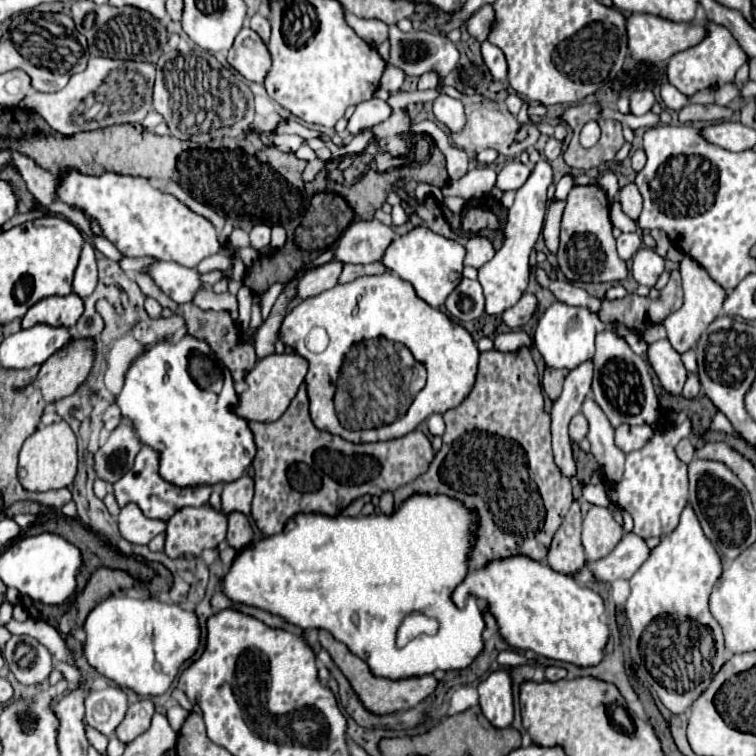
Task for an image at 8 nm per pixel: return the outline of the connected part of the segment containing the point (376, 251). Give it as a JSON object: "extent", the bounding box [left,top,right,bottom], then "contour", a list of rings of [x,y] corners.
{"extent":[334,220,396,264],"contour":[[[370,220],[370,222],[354,222],[350,224],[350,228],[344,232],[340,244],[338,244],[338,252],[334,256],[334,260],[342,260],[344,264],[370,264],[370,262],[378,262],[382,260],[386,248],[390,246],[390,242],[396,238],[394,230],[390,226],[380,224],[378,220]]]}

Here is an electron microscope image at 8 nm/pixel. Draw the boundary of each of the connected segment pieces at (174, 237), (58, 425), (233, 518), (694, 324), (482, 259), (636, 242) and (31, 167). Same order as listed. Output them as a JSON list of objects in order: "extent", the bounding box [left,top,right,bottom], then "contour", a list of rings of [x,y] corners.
[{"extent":[56,170,220,268],"contour":[[[66,170],[56,188],[56,202],[80,208],[98,222],[102,236],[108,238],[124,256],[154,256],[158,260],[172,260],[186,268],[196,268],[200,260],[220,250],[218,232],[204,216],[192,212],[172,194],[160,192],[146,178],[124,176],[118,172],[104,172],[100,176]]]},{"extent":[18,420,76,492],"contour":[[[60,420],[50,426],[38,428],[22,446],[20,450],[20,464],[18,464],[18,478],[20,484],[26,490],[32,492],[46,492],[46,490],[56,490],[56,488],[66,488],[74,482],[76,476],[76,436],[72,428]]]},{"extent":[226,512,252,552],"contour":[[[230,512],[226,542],[232,548],[236,548],[238,552],[252,542],[252,528],[250,528],[250,522],[248,522],[246,514],[242,514],[242,512]]]},{"extent":[662,256,726,354],"contour":[[[690,256],[682,258],[680,274],[682,274],[682,288],[684,288],[684,304],[680,310],[672,312],[662,324],[668,332],[668,340],[670,340],[672,348],[678,354],[684,354],[696,346],[700,334],[708,328],[708,324],[718,314],[722,314],[722,300],[726,298],[726,290],[718,288],[718,284],[714,284],[714,280],[710,280],[710,276],[706,276],[706,272],[702,272],[702,266],[696,260],[692,260]]]},{"extent":[464,236,494,268],"contour":[[[482,236],[468,238],[466,250],[468,250],[468,254],[466,254],[464,264],[472,266],[472,268],[482,268],[494,256],[494,248],[492,248],[490,240],[482,238]]]},{"extent":[618,234,642,260],"contour":[[[622,234],[618,238],[618,254],[620,254],[620,258],[630,260],[638,252],[640,244],[642,244],[642,240],[640,240],[638,234]]]},{"extent":[12,152,58,204],"contour":[[[16,152],[12,158],[12,164],[18,166],[20,176],[26,182],[26,188],[34,194],[34,198],[40,204],[52,204],[54,202],[54,180],[58,180],[58,176],[46,172],[44,168],[38,168],[38,164],[34,160],[30,160],[28,156]]]}]

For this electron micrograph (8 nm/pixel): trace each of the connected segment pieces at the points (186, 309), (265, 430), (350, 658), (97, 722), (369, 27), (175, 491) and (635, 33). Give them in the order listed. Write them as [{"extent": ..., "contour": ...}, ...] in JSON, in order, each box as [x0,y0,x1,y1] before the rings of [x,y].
[{"extent":[136,272,256,394],"contour":[[[138,272],[136,284],[140,286],[140,290],[142,290],[144,296],[156,298],[156,300],[160,302],[160,306],[170,308],[174,314],[180,314],[182,318],[186,318],[188,332],[190,332],[192,336],[198,336],[200,340],[206,340],[206,342],[212,346],[214,354],[216,354],[216,356],[226,364],[226,368],[232,372],[232,378],[234,378],[234,384],[236,384],[236,392],[240,394],[240,392],[246,388],[246,382],[244,382],[246,374],[248,374],[248,372],[254,368],[254,364],[256,364],[256,354],[254,354],[254,346],[252,346],[252,344],[242,342],[242,338],[240,338],[240,328],[238,328],[238,324],[230,318],[230,314],[228,314],[226,310],[220,310],[220,312],[202,310],[202,308],[198,308],[196,304],[192,304],[192,302],[188,302],[188,304],[178,304],[178,302],[170,300],[170,296],[166,296],[166,294],[154,284],[154,280],[150,280],[150,276],[146,276],[144,272]]]},{"extent":[248,384,434,534],"contour":[[[306,384],[300,386],[296,398],[288,406],[288,410],[280,416],[276,422],[248,422],[250,430],[254,434],[256,444],[256,456],[254,456],[254,522],[256,526],[266,534],[278,534],[282,532],[284,524],[294,514],[324,514],[324,516],[336,516],[340,514],[350,502],[356,498],[370,494],[370,496],[382,496],[384,492],[394,492],[396,488],[412,482],[416,476],[426,472],[434,458],[434,450],[430,446],[430,440],[414,430],[402,438],[386,440],[386,442],[374,442],[374,444],[354,444],[340,436],[334,436],[330,432],[318,430],[308,414],[308,396],[306,396]]]},{"extent":[318,630,436,714],"contour":[[[318,630],[318,640],[322,644],[322,648],[326,648],[332,656],[332,660],[336,662],[336,666],[342,670],[342,674],[350,680],[354,692],[360,696],[362,704],[374,712],[374,714],[390,714],[396,710],[408,710],[414,708],[418,702],[422,702],[430,692],[434,692],[436,688],[436,678],[432,674],[426,676],[412,676],[412,678],[402,678],[402,680],[390,680],[390,678],[380,678],[374,676],[368,668],[368,664],[364,660],[360,660],[358,656],[354,656],[346,644],[334,640],[334,636],[330,636],[330,632],[326,630]]]},{"extent":[84,686,126,736],"contour":[[[118,686],[92,690],[84,700],[84,708],[86,722],[102,734],[110,736],[126,714],[126,694]]]},{"extent":[346,12,388,48],"contour":[[[346,12],[346,22],[370,46],[378,48],[382,42],[388,40],[388,24],[384,24],[382,20],[366,20],[366,18],[358,18],[358,16]]]},{"extent":[114,446,212,520],"contour":[[[144,446],[134,462],[134,468],[130,472],[126,472],[126,476],[122,476],[122,480],[118,480],[118,484],[114,484],[114,494],[120,506],[126,506],[128,502],[134,502],[140,506],[140,510],[148,516],[148,518],[160,518],[160,520],[168,520],[176,510],[184,508],[184,506],[204,506],[212,494],[212,486],[190,486],[190,488],[180,488],[174,486],[170,482],[166,482],[160,474],[158,474],[158,454]]]},{"extent":[626,14,706,62],"contour":[[[630,14],[626,18],[626,32],[630,56],[638,62],[668,60],[676,52],[692,48],[702,40],[702,36],[706,36],[706,28],[702,22],[670,22],[652,14]]]}]

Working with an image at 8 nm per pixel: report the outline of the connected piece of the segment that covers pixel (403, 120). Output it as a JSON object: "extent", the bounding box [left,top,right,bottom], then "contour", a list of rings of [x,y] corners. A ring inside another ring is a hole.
{"extent":[371,108,411,147],"contour":[[[404,108],[371,129],[374,139],[383,147],[392,136],[406,136],[410,133],[411,120]]]}

